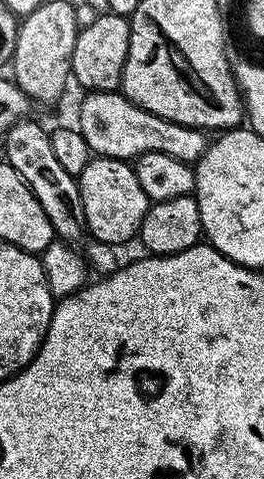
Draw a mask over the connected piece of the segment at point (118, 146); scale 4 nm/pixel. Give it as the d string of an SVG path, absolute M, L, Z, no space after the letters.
M91 91L84 97L86 99L77 111L75 123L94 156L133 161L143 153L167 153L179 161L193 165L205 151L207 135L199 127L169 123L163 117L135 106L117 91Z

